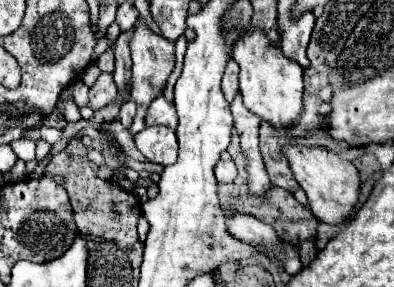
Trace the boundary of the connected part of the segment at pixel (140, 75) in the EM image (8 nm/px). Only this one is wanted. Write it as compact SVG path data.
M138 18L134 30L132 30L132 40L130 40L130 50L132 50L132 84L130 84L130 96L132 100L138 104L138 112L134 116L134 122L130 126L130 136L136 136L146 124L144 124L144 116L146 116L146 110L150 106L150 102L162 94L164 86L166 86L166 80L168 76L172 74L174 70L174 42L168 42L160 36L156 36L144 18Z

